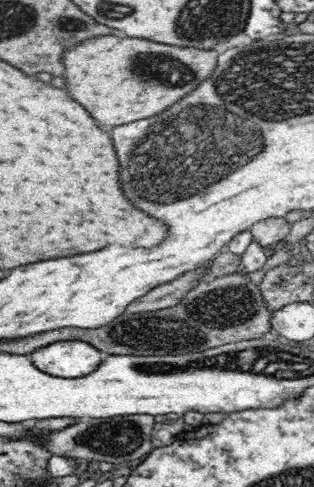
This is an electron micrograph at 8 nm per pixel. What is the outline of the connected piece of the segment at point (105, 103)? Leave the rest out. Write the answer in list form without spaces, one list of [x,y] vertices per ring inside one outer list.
[[[112,34],[89,37],[66,46],[61,53],[68,95],[78,101],[96,125],[114,127],[160,113],[190,93],[216,65],[216,50],[182,48]]]

